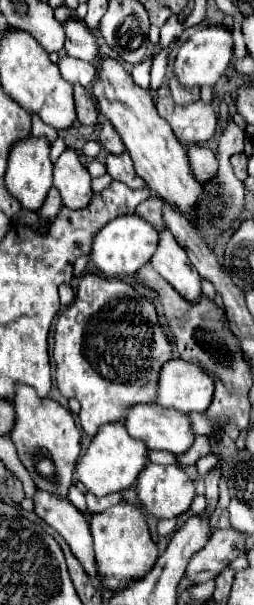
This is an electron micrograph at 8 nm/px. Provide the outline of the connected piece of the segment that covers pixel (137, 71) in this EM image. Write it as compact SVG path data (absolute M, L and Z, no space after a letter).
M155 56L143 60L141 64L137 64L133 70L131 70L131 76L133 80L141 86L141 88L149 88L149 72L151 72L151 62L153 62Z

